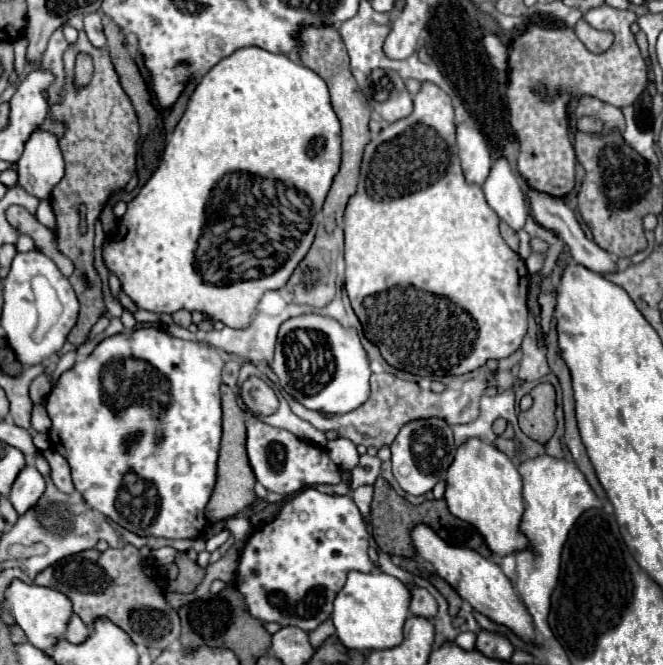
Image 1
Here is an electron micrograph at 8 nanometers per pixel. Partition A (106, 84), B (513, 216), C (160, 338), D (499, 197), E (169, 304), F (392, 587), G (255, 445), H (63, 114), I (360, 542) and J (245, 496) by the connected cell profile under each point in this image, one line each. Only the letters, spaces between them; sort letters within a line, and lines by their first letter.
A H
B D
C
E
F
G
I
J

